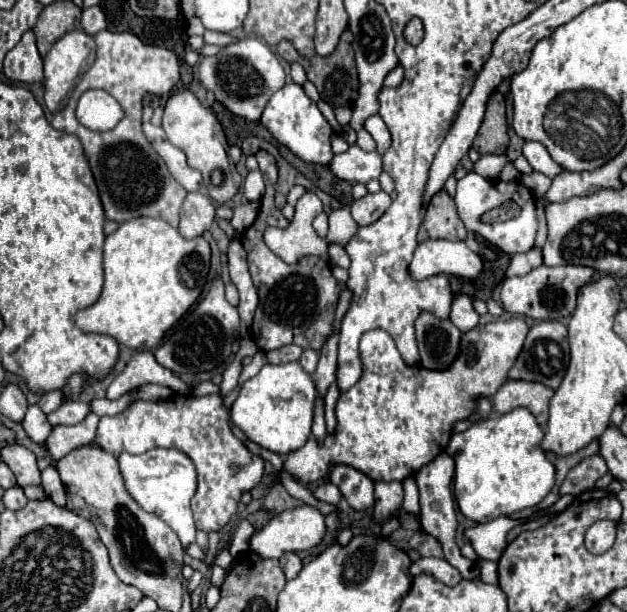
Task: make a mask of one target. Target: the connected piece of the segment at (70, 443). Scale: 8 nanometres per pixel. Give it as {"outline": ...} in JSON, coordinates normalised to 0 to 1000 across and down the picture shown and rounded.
{"outline":[[[140,675],[137,685],[131,691],[124,691],[124,694],[115,694],[115,698],[89,694],[83,701],[77,721],[73,721],[80,740],[70,750],[61,753],[61,763],[64,766],[73,766],[86,753],[99,750],[108,737],[115,737],[121,730],[131,730],[131,727],[144,727],[150,721],[156,688],[159,688],[159,681],[153,675]]]}

